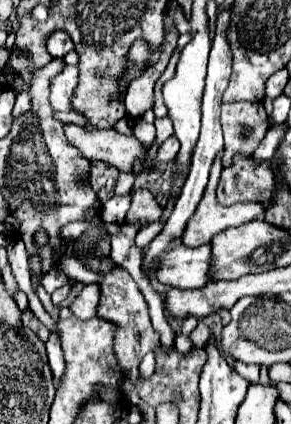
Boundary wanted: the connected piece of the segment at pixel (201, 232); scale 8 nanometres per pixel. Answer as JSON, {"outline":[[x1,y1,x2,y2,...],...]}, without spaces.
{"outline":[[223,149,217,154,212,165,209,180,205,188,205,196,201,198,201,204,197,206,197,212,191,216,189,224,185,226,185,236,181,236,181,242,183,242,185,246,209,244,209,240,211,240,215,234,223,232,223,230,229,228,229,226,239,226,239,224,245,224,245,222,255,220,255,218,264,219,265,205,259,202,239,202,232,206,223,206,223,204,219,204,219,200,217,200,217,196,215,196,215,190,217,189,223,169,222,156]]}

